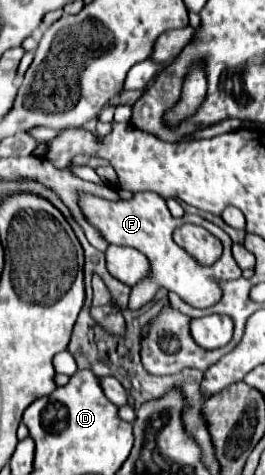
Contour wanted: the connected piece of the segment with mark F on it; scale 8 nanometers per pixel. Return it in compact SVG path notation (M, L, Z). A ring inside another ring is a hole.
M137 192L129 200L117 200L117 202L109 202L109 200L85 194L83 196L83 212L85 212L87 220L101 230L101 234L105 236L105 240L109 244L131 246L131 248L143 252L151 264L151 276L149 276L151 280L139 280L135 286L131 286L131 294L129 294L129 308L131 310L139 310L145 304L149 304L159 290L175 292L187 304L197 306L197 308L207 308L207 306L213 306L221 300L223 280L241 278L241 268L235 264L235 260L231 256L231 238L219 226L203 220L201 216L185 214L183 218L173 218L167 204L165 204L165 198L155 196L155 192ZM183 224L203 226L213 236L217 236L221 240L223 256L219 258L219 262L215 262L213 266L199 266L185 250L181 250L173 242L173 238L171 238L173 230L183 226Z

